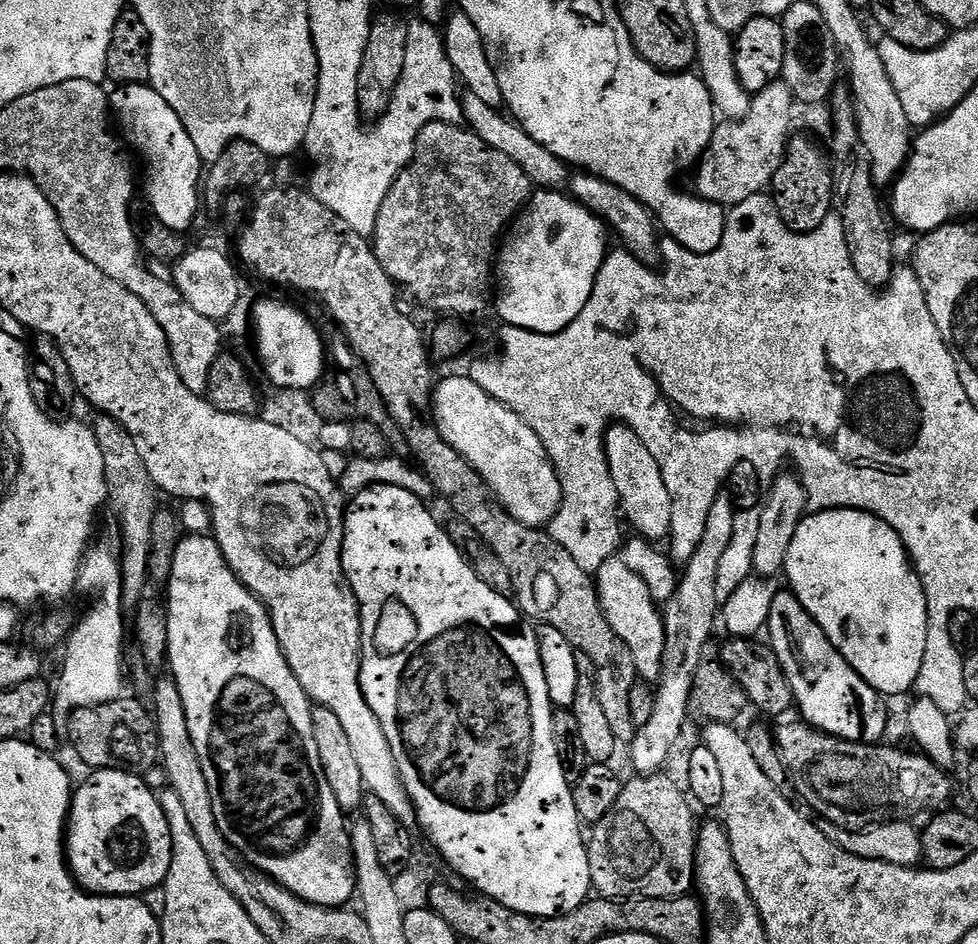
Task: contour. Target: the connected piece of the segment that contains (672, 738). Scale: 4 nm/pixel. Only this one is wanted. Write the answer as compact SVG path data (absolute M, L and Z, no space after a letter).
M728 494L714 498L714 506L710 506L710 514L706 518L706 530L702 534L702 542L698 550L683 565L676 592L663 607L664 629L666 630L666 650L662 658L662 674L655 687L656 705L654 714L646 726L636 729L636 737L632 739L632 764L640 774L656 774L668 760L684 723L690 717L692 702L692 683L698 666L706 659L704 647L712 636L712 627L718 624L718 603L715 596L715 582L718 578L718 562L730 546L730 538L734 538L734 518L737 507Z

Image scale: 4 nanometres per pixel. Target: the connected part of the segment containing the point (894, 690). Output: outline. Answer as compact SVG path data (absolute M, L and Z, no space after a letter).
M827 508L824 512L812 512L805 515L804 521L798 526L798 534L794 534L794 542L790 542L790 554L786 554L783 575L788 576L787 587L802 602L802 606L822 626L826 638L850 662L852 669L870 685L881 697L900 696L903 692L912 692L916 687L916 679L922 670L922 658L926 658L926 630L928 629L928 611L926 610L926 594L922 590L922 582L918 578L904 549L902 538L886 522L872 515L871 512L861 512L859 508Z

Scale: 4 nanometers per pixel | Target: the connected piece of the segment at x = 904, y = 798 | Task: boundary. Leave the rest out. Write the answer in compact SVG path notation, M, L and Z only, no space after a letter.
M797 722L797 724L784 724L780 729L775 729L776 751L780 753L781 759L784 760L785 766L788 768L789 774L792 776L794 786L796 787L796 795L800 800L804 799L814 811L817 817L834 822L843 828L869 828L875 824L885 824L891 820L907 820L911 821L914 814L922 814L923 812L935 813L937 810L943 809L944 804L952 796L952 780L948 777L949 773L943 768L939 768L936 763L929 760L927 756L919 751L903 752L900 748L884 748L883 743L879 744L859 744L858 742L850 742L843 740L837 736L831 736L825 732L819 732L817 728L811 724Z

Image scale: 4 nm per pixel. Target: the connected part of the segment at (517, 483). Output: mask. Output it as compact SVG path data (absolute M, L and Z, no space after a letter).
M460 374L435 385L432 417L442 438L478 470L500 505L515 520L531 528L547 529L564 500L562 486L538 434L514 410L486 394L468 375Z

